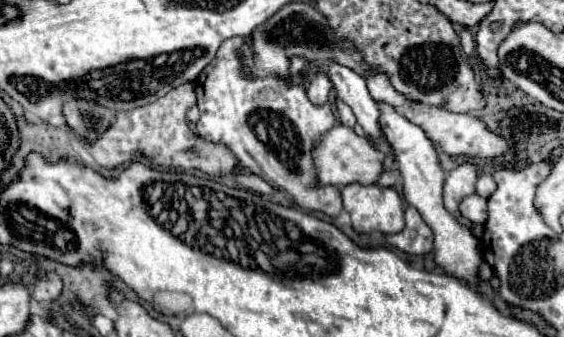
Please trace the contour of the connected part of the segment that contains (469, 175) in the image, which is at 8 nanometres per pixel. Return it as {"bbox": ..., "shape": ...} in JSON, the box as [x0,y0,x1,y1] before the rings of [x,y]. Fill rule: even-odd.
{"bbox":[444,163,478,227],"shape":[[[460,163],[456,169],[452,169],[446,177],[444,183],[444,205],[446,209],[456,215],[464,225],[472,227],[470,221],[466,221],[460,213],[458,213],[458,205],[462,201],[462,197],[476,193],[476,179],[478,179],[478,165],[474,163]]]}

